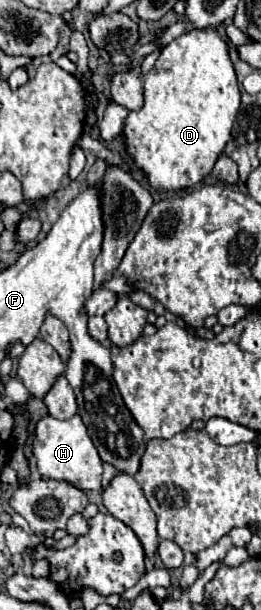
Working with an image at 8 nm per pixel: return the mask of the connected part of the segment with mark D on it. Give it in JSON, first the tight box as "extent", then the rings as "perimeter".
{"extent":[124,29,242,189],"perimeter":[[[218,29],[188,31],[162,49],[156,65],[144,75],[144,107],[128,113],[124,127],[128,153],[134,157],[136,165],[146,171],[154,189],[186,189],[200,183],[212,171],[216,159],[222,155],[232,135],[232,125],[240,109],[240,97],[242,93],[230,59],[228,41],[220,35]]]}

